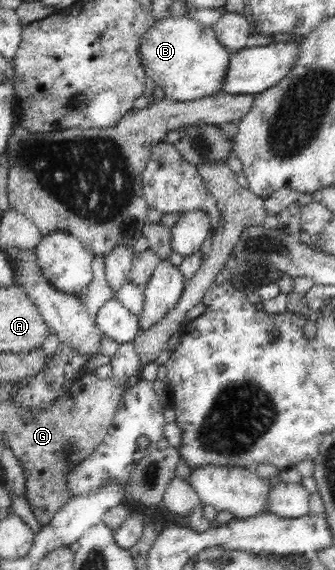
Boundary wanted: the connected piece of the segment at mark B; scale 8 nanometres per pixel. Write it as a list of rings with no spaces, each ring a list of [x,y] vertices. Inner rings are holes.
[[[172,17],[157,20],[155,25],[142,35],[140,43],[140,60],[148,77],[162,89],[166,99],[189,102],[214,95],[222,91],[222,81],[230,67],[230,53],[218,42],[218,37],[212,26],[205,27],[198,20],[183,17]]]

